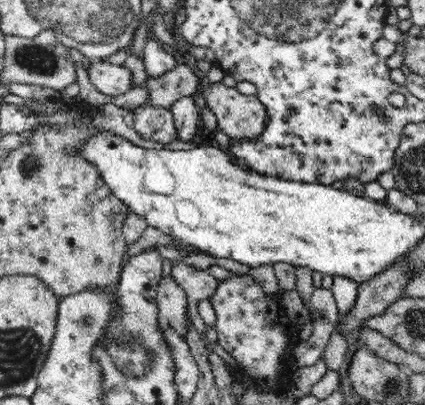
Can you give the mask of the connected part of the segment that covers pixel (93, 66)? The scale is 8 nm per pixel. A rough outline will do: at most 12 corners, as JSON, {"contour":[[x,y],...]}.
{"contour":[[108,59],[86,67],[91,83],[106,95],[131,88],[130,71]]}

